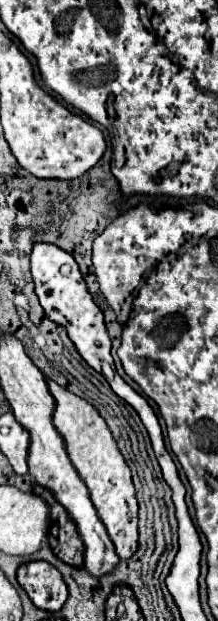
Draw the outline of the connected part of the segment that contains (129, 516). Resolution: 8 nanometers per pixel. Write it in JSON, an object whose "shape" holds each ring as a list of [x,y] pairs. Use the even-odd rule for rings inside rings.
{"shape":[[[47,378],[47,386],[51,390],[51,396],[55,398],[53,424],[65,440],[67,454],[75,470],[79,472],[81,480],[85,482],[91,502],[101,522],[105,524],[111,542],[115,544],[117,554],[121,558],[129,558],[137,550],[137,500],[131,482],[131,470],[125,464],[125,458],[121,456],[111,436],[111,430],[107,422],[101,418],[101,414],[97,412],[97,408],[49,378]]]}

